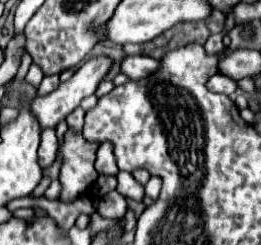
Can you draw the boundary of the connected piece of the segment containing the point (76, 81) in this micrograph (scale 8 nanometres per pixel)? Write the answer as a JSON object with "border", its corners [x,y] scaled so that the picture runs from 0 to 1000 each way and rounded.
{"border":[[[352,229],[330,245],[291,302],[222,351],[184,392],[138,392],[123,408],[123,457],[153,490],[161,522],[207,522],[230,490],[245,490],[330,392],[352,392],[398,310],[421,294],[437,253],[421,229]]]}

